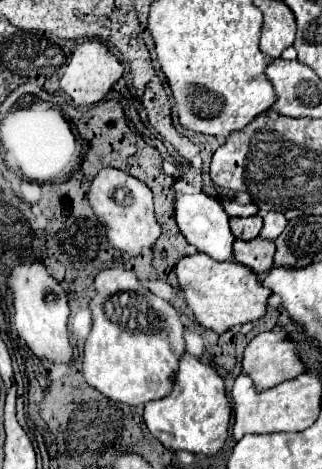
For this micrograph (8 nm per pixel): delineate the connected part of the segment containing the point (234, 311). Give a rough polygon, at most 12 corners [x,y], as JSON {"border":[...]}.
{"border":[[185,256],[177,278],[197,322],[257,322],[273,294],[237,262]]}

